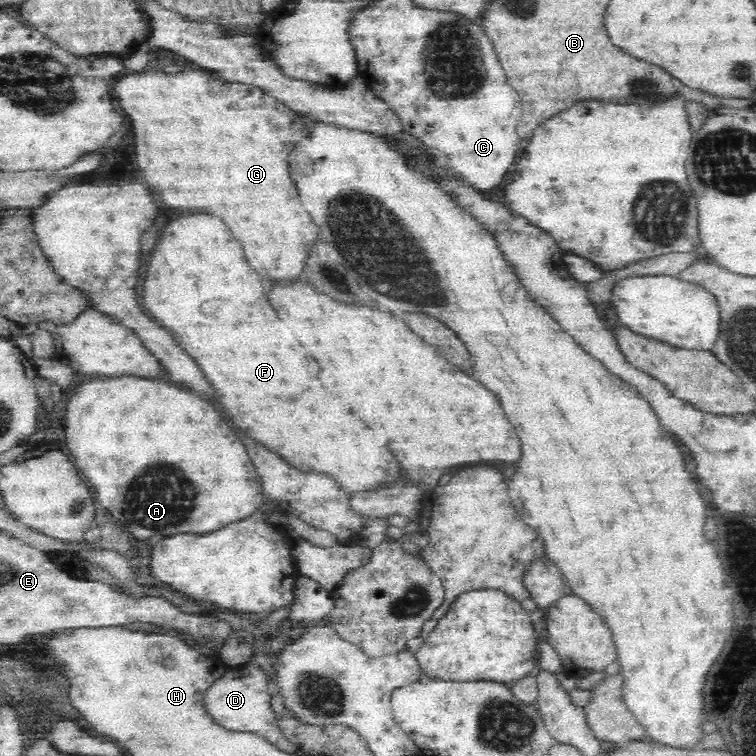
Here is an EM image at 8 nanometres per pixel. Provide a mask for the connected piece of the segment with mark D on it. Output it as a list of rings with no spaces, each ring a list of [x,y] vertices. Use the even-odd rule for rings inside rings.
[[[254,662],[234,667],[224,676],[215,680],[205,691],[201,702],[206,714],[211,716],[213,723],[234,732],[252,732],[261,736],[266,742],[288,754],[296,752],[303,755],[302,750],[292,744],[277,726],[277,718],[271,707],[271,695],[268,693],[268,673]]]

